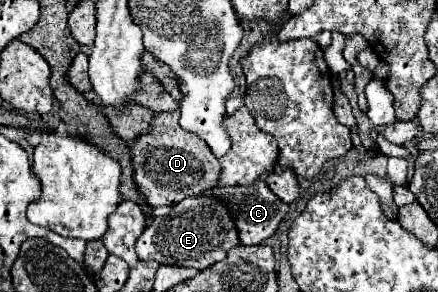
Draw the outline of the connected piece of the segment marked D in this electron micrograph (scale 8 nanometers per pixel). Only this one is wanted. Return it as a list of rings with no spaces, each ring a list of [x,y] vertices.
[[[180,111],[158,113],[152,121],[152,131],[140,135],[132,143],[132,165],[136,167],[136,183],[138,189],[146,195],[146,203],[152,207],[172,207],[186,197],[204,193],[218,181],[218,159],[200,137],[184,131],[178,119]]]

